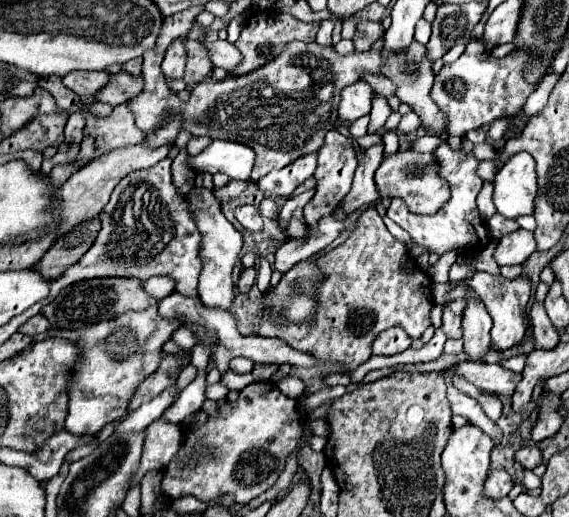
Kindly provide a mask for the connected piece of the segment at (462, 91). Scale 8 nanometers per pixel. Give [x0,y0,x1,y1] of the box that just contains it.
[431,40,537,136]

